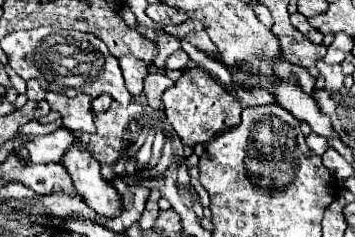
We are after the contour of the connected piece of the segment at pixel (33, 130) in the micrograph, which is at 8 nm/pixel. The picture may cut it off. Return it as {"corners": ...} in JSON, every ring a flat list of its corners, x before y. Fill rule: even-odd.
{"corners":[[55,120,53,124,45,124,45,126,39,124,39,122,29,122,29,124,21,126,19,132,23,135,35,134,35,136,39,136,39,134,49,134,49,132,53,132,59,126,61,126,61,120]]}

